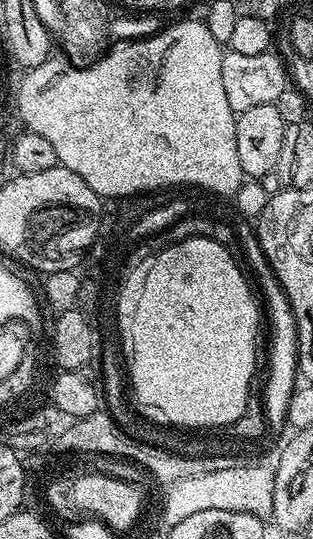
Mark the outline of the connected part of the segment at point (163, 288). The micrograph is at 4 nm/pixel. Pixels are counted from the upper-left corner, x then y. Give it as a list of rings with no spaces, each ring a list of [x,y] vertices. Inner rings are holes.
[[[195,235],[192,239],[183,239],[163,248],[155,256],[150,271],[146,274],[143,286],[144,298],[140,299],[140,311],[136,311],[136,327],[130,327],[130,337],[127,342],[132,346],[132,370],[130,377],[136,380],[135,398],[140,398],[148,407],[153,407],[155,414],[167,416],[179,423],[207,423],[210,429],[227,429],[238,421],[247,407],[250,379],[258,371],[256,365],[256,342],[260,339],[260,319],[262,323],[262,307],[257,296],[252,296],[248,288],[249,276],[240,272],[236,259],[227,251],[225,244],[215,237]]]

